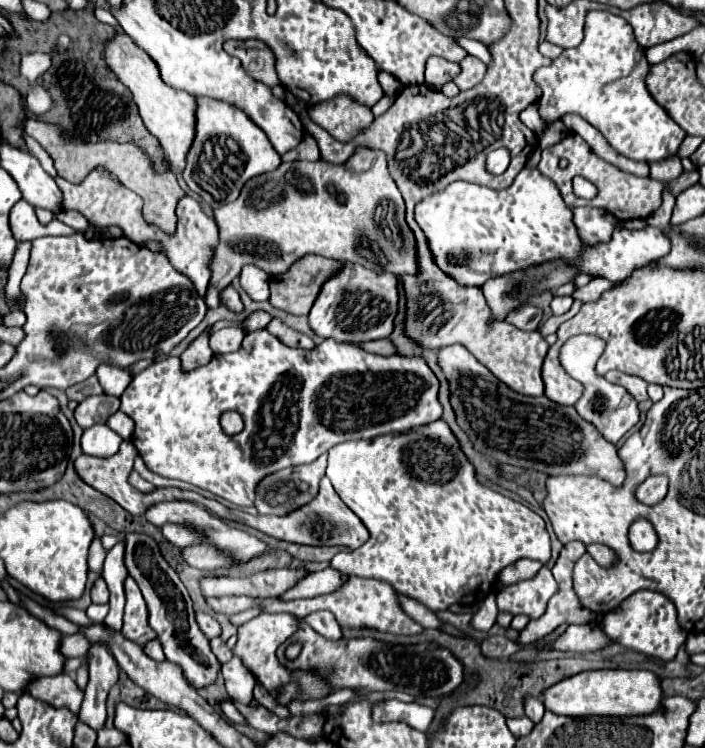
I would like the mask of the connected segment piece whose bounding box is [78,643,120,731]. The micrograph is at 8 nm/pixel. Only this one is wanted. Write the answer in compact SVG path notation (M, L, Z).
M92 643L88 655L90 655L90 665L88 665L90 681L84 693L78 719L86 723L90 729L100 731L106 723L106 695L110 687L118 681L120 667L102 645Z

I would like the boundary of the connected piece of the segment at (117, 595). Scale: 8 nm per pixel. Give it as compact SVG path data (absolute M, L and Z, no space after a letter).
M118 541L106 555L102 579L110 589L110 613L104 623L112 629L122 629L122 613L124 613L124 579L128 577L124 565L124 541Z

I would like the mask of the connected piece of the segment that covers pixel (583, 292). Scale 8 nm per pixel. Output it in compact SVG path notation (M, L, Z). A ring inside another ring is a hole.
M594 277L588 285L584 285L584 287L580 287L578 289L578 299L582 299L584 303L588 303L588 301L596 301L604 291L608 291L610 289L610 281L608 279L604 279L604 277Z

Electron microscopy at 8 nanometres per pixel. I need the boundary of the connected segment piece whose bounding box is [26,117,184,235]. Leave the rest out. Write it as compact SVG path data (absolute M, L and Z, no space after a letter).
M30 117L26 121L26 133L34 137L54 159L54 167L60 177L64 177L70 183L80 183L94 167L104 165L122 185L128 189L134 189L144 199L142 217L148 225L154 225L162 229L164 233L172 235L176 229L176 205L184 197L184 191L176 183L176 175L172 171L166 173L154 173L152 165L146 157L146 153L132 143L114 143L114 141L102 141L102 143L72 143L62 137L60 129L56 125L46 125L44 121L38 121Z

